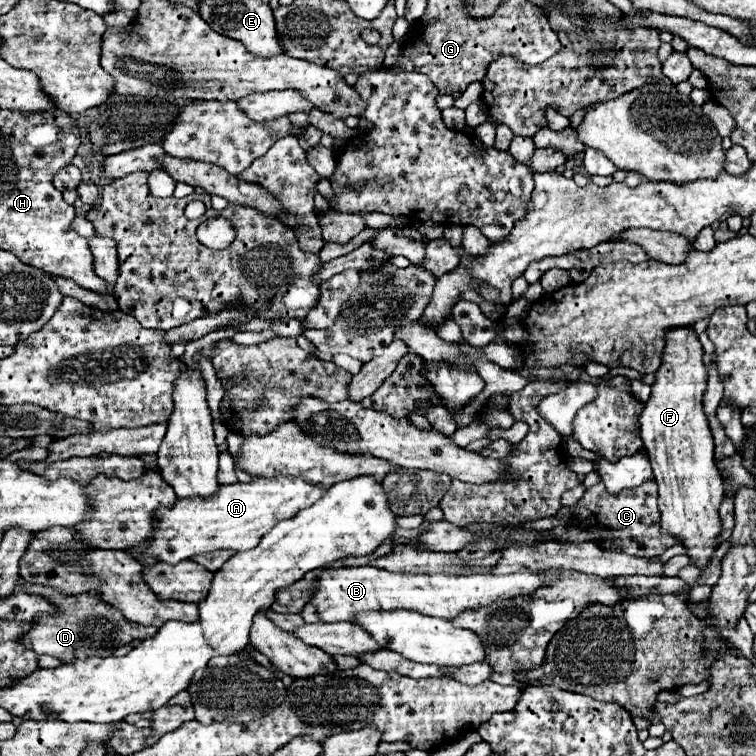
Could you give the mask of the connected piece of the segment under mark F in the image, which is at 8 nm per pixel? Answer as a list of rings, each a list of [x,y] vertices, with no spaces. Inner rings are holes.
[[[692,326],[672,328],[666,332],[664,340],[662,364],[654,374],[656,380],[652,384],[652,394],[640,416],[640,436],[648,450],[654,480],[658,484],[662,514],[660,530],[662,534],[678,536],[690,562],[704,568],[720,546],[718,536],[722,532],[722,522],[718,508],[724,500],[722,476],[714,462],[714,440],[702,404],[706,392],[704,350]]]

